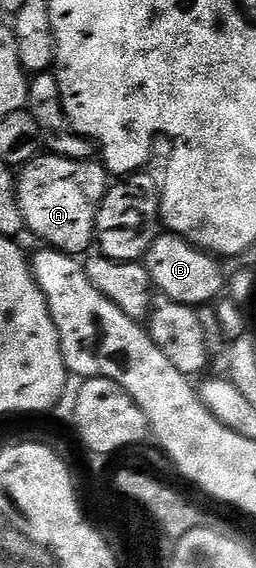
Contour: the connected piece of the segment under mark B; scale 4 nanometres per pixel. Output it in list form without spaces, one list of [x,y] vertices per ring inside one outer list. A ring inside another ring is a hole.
[[[162,232],[162,235],[144,250],[144,265],[150,277],[153,289],[158,290],[171,302],[182,302],[186,306],[201,307],[201,302],[209,298],[217,299],[224,286],[224,278],[218,275],[218,266],[213,257],[205,250],[191,246],[185,238],[179,238],[177,234]]]

